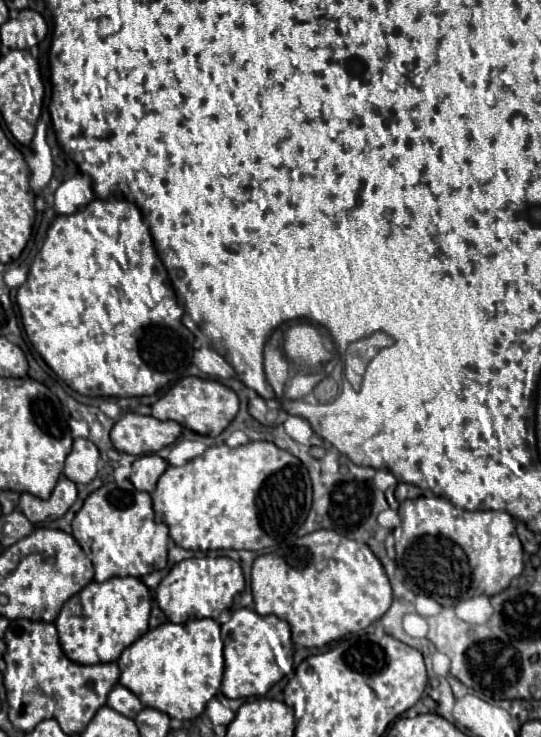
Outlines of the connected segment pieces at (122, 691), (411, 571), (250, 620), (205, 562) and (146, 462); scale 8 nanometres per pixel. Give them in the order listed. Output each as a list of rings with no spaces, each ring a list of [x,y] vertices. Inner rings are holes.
[[[117,684],[117,686],[109,692],[109,696],[107,696],[107,706],[113,708],[115,712],[123,714],[123,716],[129,716],[129,718],[135,718],[137,712],[143,710],[143,704],[139,702],[139,698],[137,698],[133,692],[129,692],[125,686],[121,686],[121,684]]]
[[[423,494],[413,500],[405,500],[399,506],[401,526],[395,530],[395,562],[407,572],[407,584],[417,594],[425,594],[437,600],[441,606],[453,606],[459,600],[473,598],[477,592],[485,592],[489,596],[505,590],[509,582],[523,572],[523,548],[515,534],[515,522],[507,512],[493,510],[457,510],[453,504],[441,496]]]
[[[251,608],[233,610],[231,620],[221,624],[221,640],[225,662],[221,692],[227,698],[263,696],[275,682],[294,671],[290,627],[277,616],[263,618]]]
[[[227,556],[193,557],[177,562],[171,572],[157,586],[157,604],[165,616],[175,624],[185,624],[195,618],[217,620],[225,608],[233,606],[233,600],[243,592],[245,580],[241,566]]]
[[[149,454],[149,456],[141,456],[133,462],[131,466],[131,476],[129,480],[133,482],[133,486],[137,490],[143,492],[153,492],[155,484],[159,480],[159,476],[167,470],[167,460],[159,458],[157,454]]]

